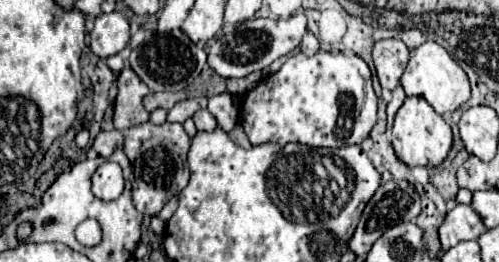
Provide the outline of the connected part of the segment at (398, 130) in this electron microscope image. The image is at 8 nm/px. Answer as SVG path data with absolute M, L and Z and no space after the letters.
M407 97L395 115L393 123L393 149L407 165L437 167L447 157L453 144L452 129L423 97Z

